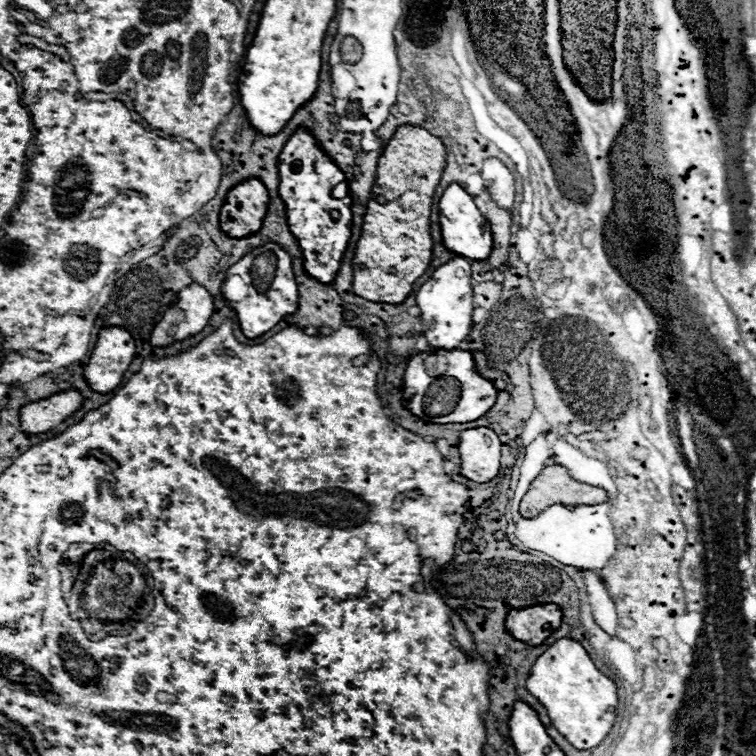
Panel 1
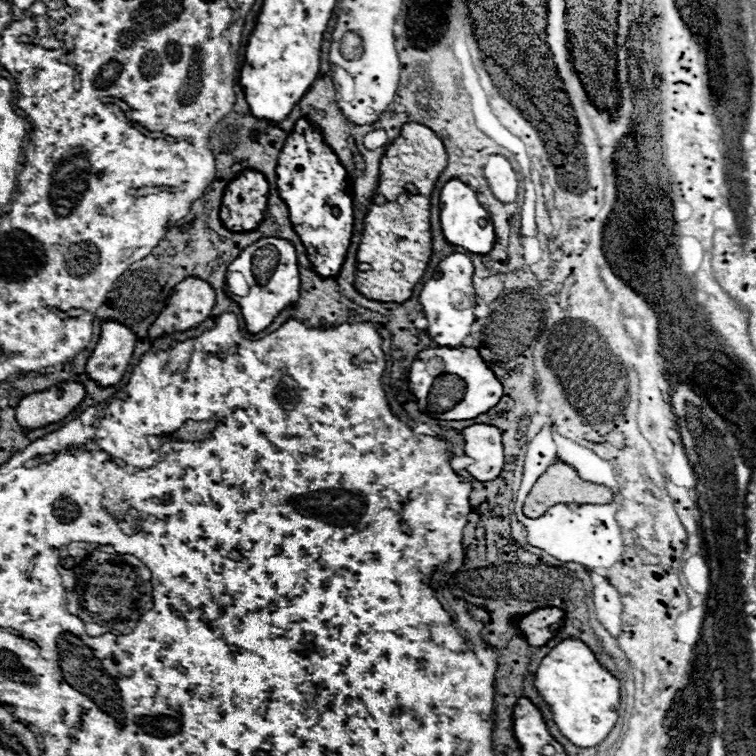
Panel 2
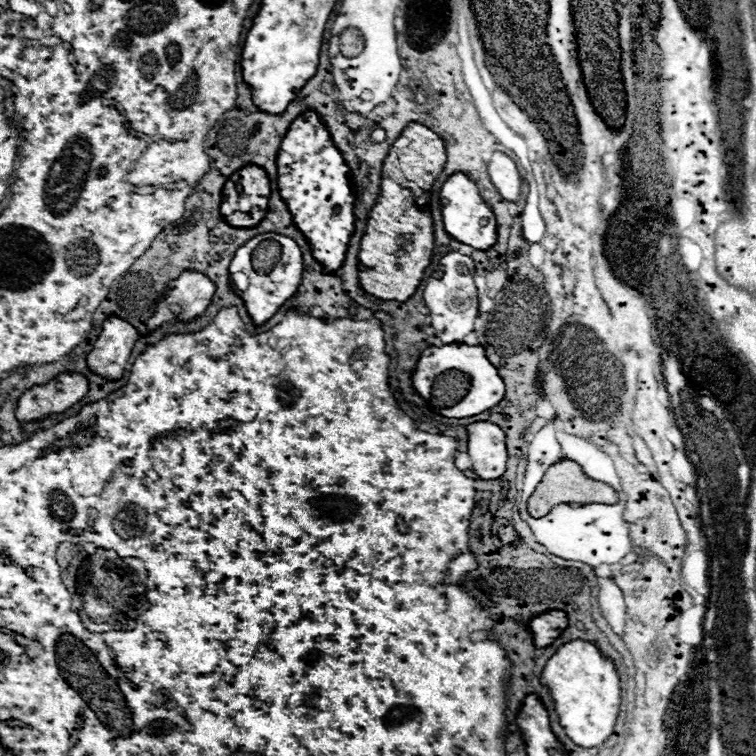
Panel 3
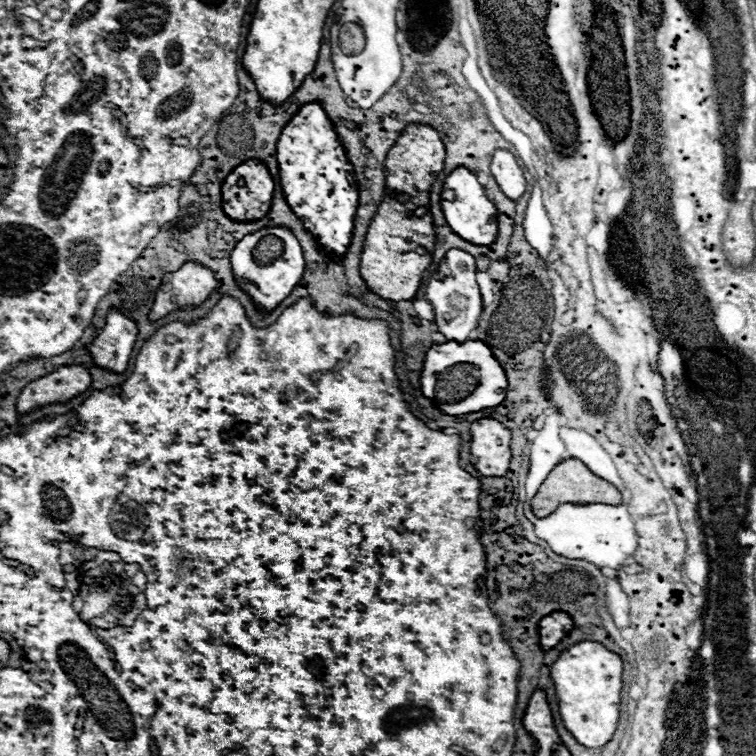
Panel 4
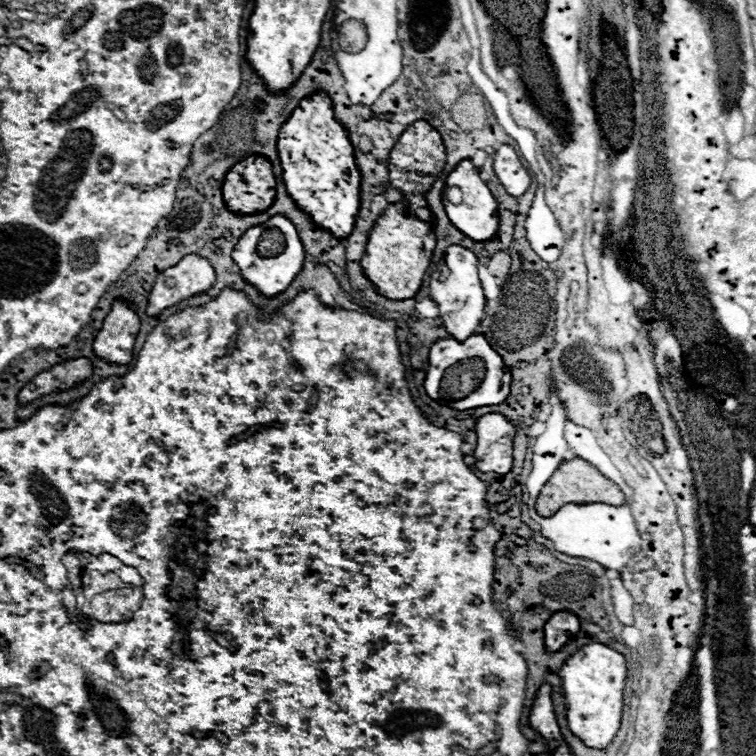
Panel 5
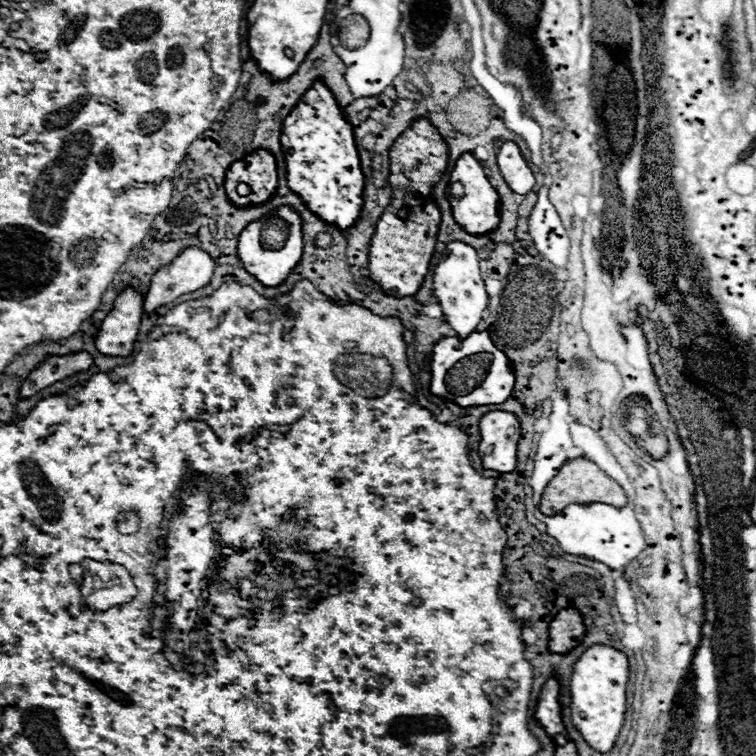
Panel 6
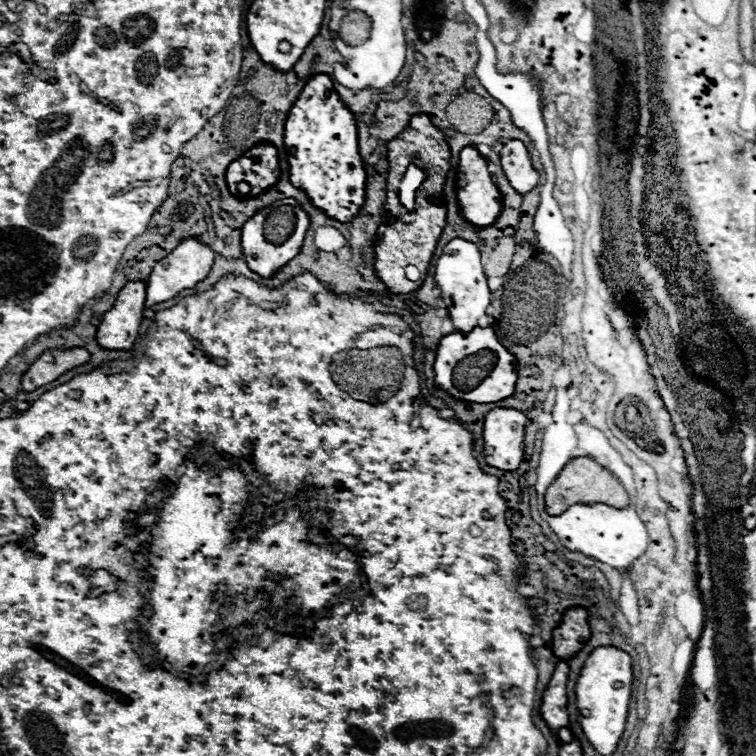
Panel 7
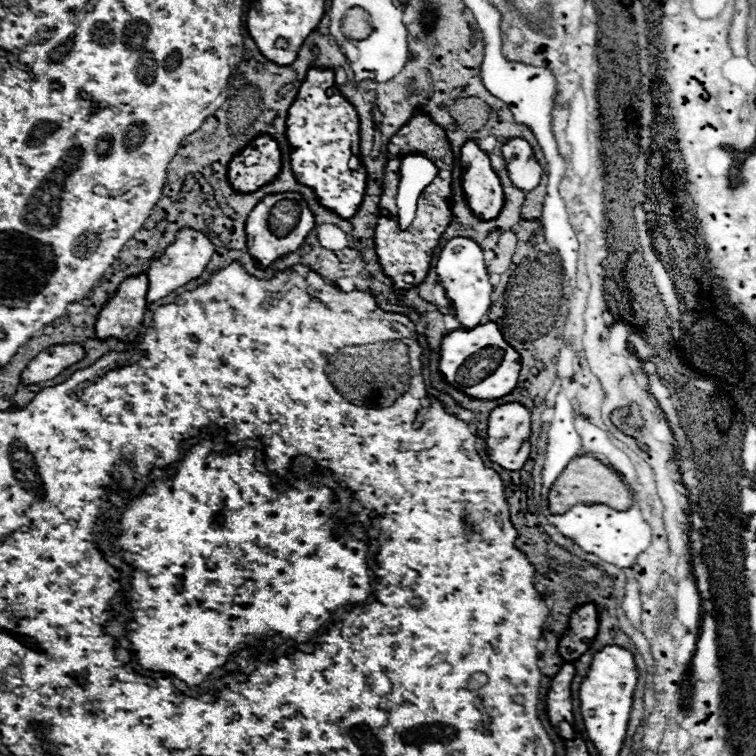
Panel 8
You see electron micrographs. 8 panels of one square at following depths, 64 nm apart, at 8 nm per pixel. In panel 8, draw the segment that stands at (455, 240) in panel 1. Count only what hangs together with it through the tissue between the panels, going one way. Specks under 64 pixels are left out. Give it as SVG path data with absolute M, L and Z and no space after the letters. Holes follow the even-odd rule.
M474 140L462 146L462 186L470 208L476 216L490 220L496 218L504 206L502 184L490 166L490 158Z

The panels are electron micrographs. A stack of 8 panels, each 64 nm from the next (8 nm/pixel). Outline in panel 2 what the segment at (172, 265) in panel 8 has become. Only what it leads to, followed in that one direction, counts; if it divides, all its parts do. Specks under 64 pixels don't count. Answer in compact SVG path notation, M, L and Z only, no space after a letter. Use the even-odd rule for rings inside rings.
M190 276L190 280L182 280L176 284L170 300L166 302L166 308L150 326L150 338L198 326L210 316L214 298L214 288L204 280L194 276Z

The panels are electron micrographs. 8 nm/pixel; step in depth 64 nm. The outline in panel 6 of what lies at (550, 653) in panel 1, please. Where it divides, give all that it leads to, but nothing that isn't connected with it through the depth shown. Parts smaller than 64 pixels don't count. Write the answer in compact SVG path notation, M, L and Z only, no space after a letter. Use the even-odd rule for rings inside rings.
M596 644L588 648L576 662L570 680L572 694L572 722L580 730L582 738L598 752L606 754L612 750L626 714L626 684L630 668L628 656L616 648Z

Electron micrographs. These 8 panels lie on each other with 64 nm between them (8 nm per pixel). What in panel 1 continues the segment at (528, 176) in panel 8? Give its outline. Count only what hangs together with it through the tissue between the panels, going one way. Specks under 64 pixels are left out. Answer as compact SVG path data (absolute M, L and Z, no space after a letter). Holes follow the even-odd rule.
M488 158L480 174L484 178L484 186L490 198L500 208L512 208L516 196L516 182L512 172L504 166L504 162L500 162L498 158Z

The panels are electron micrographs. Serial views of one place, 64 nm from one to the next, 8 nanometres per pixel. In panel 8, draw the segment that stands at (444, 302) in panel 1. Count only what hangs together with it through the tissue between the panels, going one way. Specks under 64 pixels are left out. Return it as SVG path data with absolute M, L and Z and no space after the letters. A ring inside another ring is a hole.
M464 236L452 238L446 242L446 246L440 252L436 274L446 288L446 294L456 310L456 316L462 320L462 328L478 326L482 318L488 314L488 308L492 304L492 292L494 292L494 286L490 284L486 264L484 264L484 250L470 238Z

